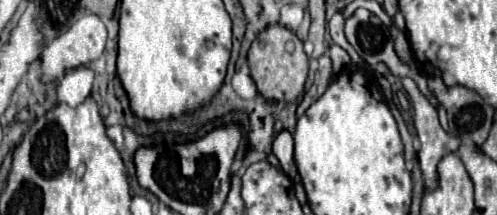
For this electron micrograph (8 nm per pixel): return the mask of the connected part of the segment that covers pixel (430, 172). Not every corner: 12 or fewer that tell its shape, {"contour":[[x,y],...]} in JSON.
{"contour":[[412,79],[402,85],[414,103],[414,127],[426,189],[436,189],[440,159],[460,139],[440,127],[436,109]]}

